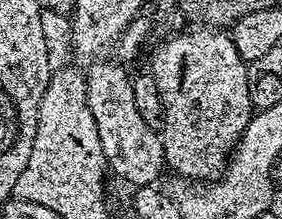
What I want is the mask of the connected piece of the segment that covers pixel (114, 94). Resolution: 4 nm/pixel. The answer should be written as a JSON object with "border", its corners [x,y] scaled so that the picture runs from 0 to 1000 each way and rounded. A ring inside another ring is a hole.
{"border":[[[340,279],[305,315],[312,466],[333,525],[333,580],[348,580],[348,635],[362,653],[369,726],[397,772],[468,854],[564,831],[567,785],[585,785],[582,648],[571,612],[489,525],[475,475],[472,356],[426,297],[397,279]]]}

